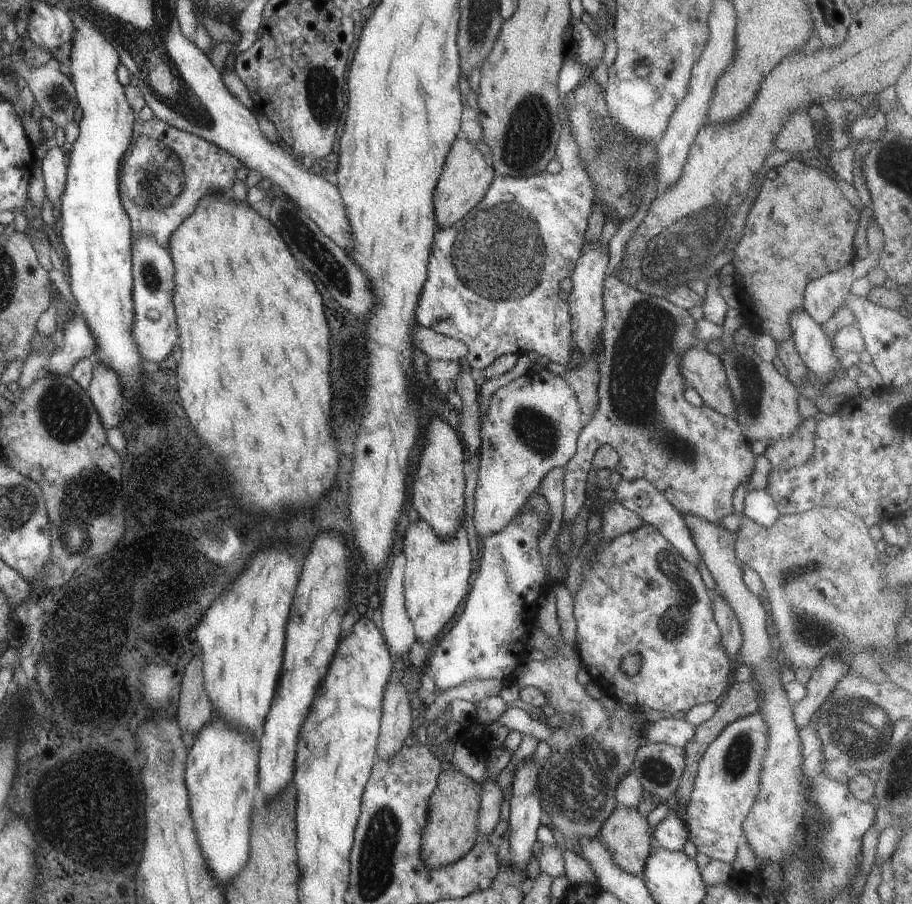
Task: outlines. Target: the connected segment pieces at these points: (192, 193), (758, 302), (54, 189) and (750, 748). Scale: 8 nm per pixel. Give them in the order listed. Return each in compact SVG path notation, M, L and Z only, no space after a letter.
M153 117L148 121L135 118L132 126L132 143L121 156L118 172L118 191L123 210L130 220L132 240L137 235L153 237L168 252L168 238L179 226L180 222L189 216L200 198L205 193L223 194L229 190L235 180L247 172L244 164L236 156L203 140L194 134L179 130Z
M791 156L789 162L779 168L771 168L761 184L755 204L745 220L743 236L734 250L727 278L736 288L737 294L748 294L755 304L747 310L759 318L759 332L771 335L776 342L790 336L788 316L802 306L804 286L814 278L837 270L851 262L851 243L857 228L858 210L845 199L837 181L824 171L807 166L799 156Z
M52 142L41 161L44 195L51 202L53 210L58 210L60 198L66 183L67 148L57 147Z
M759 711L742 716L726 724L707 745L698 760L690 798L686 804L685 826L688 838L695 845L696 852L708 856L710 860L727 864L735 858L737 845L743 843L742 823L753 804L760 782L761 761L766 753L766 724Z

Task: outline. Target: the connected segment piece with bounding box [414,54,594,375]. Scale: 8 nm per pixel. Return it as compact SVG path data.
M562 55L556 110L561 130L554 156L562 162L559 172L552 175L545 171L534 172L528 177L495 177L483 198L465 216L433 233L426 264L426 279L414 308L414 320L417 325L466 344L465 360L478 375L495 358L505 353L521 356L533 350L557 364L570 365L572 362L570 354L573 354L574 348L568 304L557 297L557 292L559 280L570 276L577 257L581 254L587 216L594 203L594 190L587 171L577 156L577 145L568 131L569 121L564 113L564 98L582 80L583 72L584 66L571 55Z

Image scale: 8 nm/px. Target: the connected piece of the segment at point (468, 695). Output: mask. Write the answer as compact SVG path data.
M467 679L451 688L446 688L439 693L438 697L435 697L435 700L428 706L426 710L426 721L427 723L434 721L438 718L439 715L445 711L445 706L450 703L452 700L461 699L466 700L467 702L473 703L476 705L483 700L484 698L494 697L497 695L499 690L501 690L501 681L497 679Z

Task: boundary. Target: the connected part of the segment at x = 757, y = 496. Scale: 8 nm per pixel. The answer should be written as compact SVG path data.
M765 489L747 490L742 504L742 513L764 527L768 527L780 515Z

